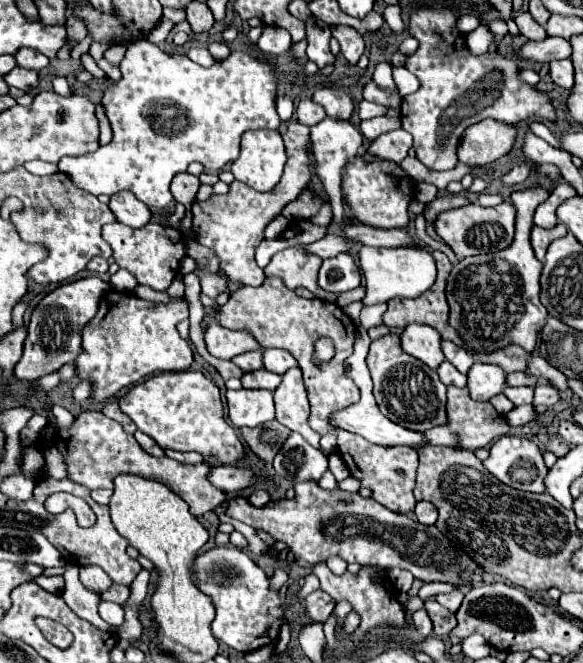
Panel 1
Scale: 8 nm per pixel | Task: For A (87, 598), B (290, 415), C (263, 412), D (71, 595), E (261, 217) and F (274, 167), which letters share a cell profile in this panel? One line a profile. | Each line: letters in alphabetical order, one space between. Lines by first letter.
A D
B
C
E
F

